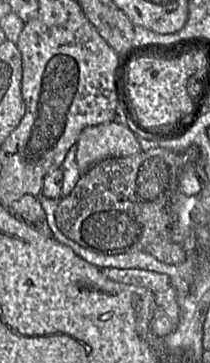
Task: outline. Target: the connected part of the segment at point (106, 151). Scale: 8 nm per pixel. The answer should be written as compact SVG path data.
M119 122L84 128L76 146L76 162L81 175L104 159L129 157L142 152L139 137Z

